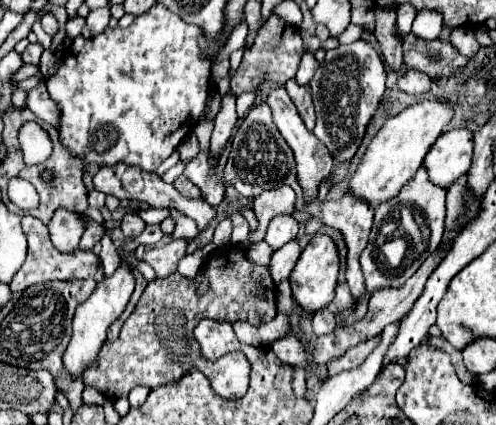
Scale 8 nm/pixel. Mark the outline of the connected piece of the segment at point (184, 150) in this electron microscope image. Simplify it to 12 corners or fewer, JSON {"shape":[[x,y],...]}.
{"shape":[[192,132],[180,144],[180,158],[192,158],[200,150]]}

